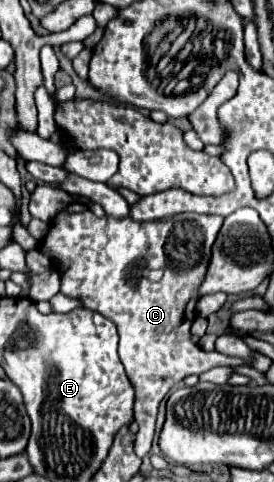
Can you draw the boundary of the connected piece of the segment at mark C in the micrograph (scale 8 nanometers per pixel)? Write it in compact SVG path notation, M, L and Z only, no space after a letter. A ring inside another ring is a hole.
M71 202L67 204L53 220L45 240L41 240L39 250L51 260L51 266L61 274L61 294L75 298L81 302L83 308L95 310L105 318L113 320L121 342L119 342L119 358L125 366L125 372L135 388L135 422L139 430L135 434L135 452L139 458L147 456L151 450L151 440L155 432L155 416L159 402L163 396L185 376L201 374L213 366L239 366L245 364L243 360L233 360L217 351L206 352L189 340L191 324L195 318L195 302L199 300L197 286L201 284L207 264L211 246L215 236L223 224L221 216L209 214L193 214L183 212L177 216L151 220L151 222L135 222L127 218L111 218L103 216L97 218L85 204ZM153 268L163 268L163 278L159 282L149 282L147 274Z

